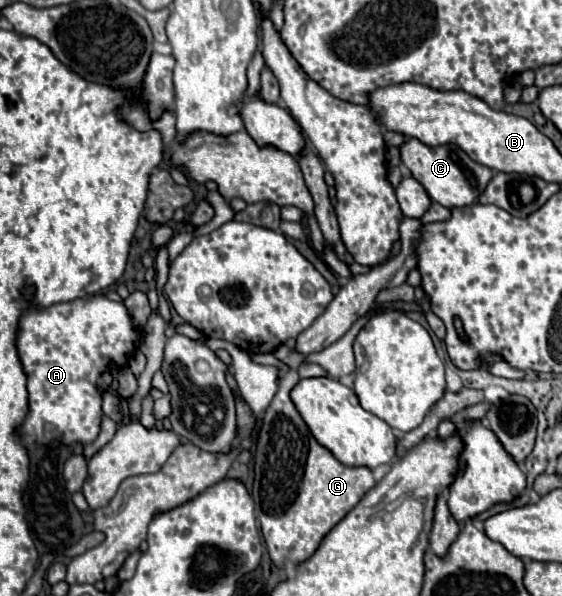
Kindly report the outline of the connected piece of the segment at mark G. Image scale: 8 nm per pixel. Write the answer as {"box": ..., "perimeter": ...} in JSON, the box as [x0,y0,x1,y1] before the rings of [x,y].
{"box":[252,369,376,567],"perimeter":[[[286,369],[278,395],[274,395],[270,407],[264,411],[262,425],[256,435],[256,451],[254,451],[254,485],[252,485],[252,499],[254,499],[254,511],[260,521],[262,537],[266,541],[270,559],[282,567],[284,561],[302,563],[302,559],[308,559],[316,549],[318,543],[324,539],[324,535],[376,485],[372,471],[368,467],[348,467],[340,463],[326,447],[322,447],[310,429],[306,427],[304,419],[296,411],[290,391],[300,381],[300,375],[296,369]]]}

